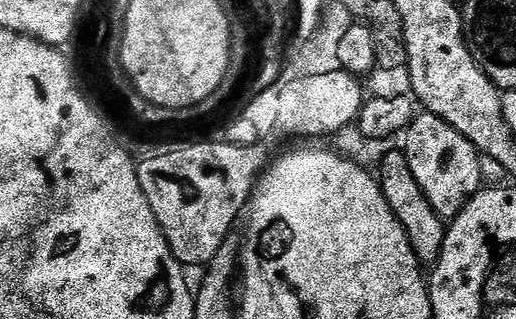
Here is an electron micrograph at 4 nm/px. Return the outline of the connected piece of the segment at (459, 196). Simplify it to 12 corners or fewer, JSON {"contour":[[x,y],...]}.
{"contour":[[418,113],[404,131],[411,176],[451,220],[482,189],[481,154]]}

